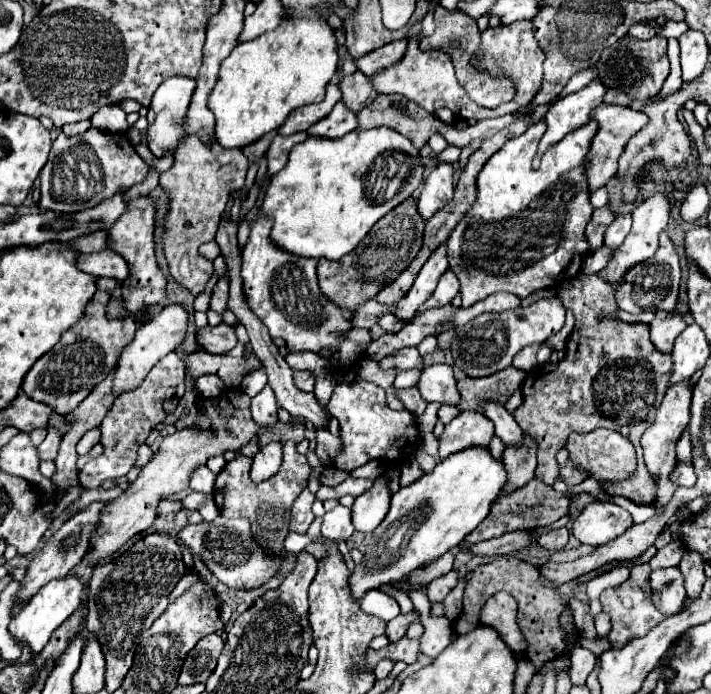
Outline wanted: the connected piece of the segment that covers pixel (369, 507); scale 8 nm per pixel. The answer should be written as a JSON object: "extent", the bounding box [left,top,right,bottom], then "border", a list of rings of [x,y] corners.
{"extent":[352,478,390,534],"border":[[[378,478],[374,486],[358,496],[352,504],[352,524],[358,532],[370,534],[386,516],[390,506],[390,492],[388,492],[388,482],[386,478]]]}

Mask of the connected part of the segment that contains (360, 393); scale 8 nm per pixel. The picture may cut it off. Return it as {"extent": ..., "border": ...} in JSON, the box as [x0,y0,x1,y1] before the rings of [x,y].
{"extent":[328,380,418,472],"border":[[[366,380],[336,384],[328,410],[340,422],[342,452],[334,460],[338,470],[350,472],[370,460],[402,462],[402,458],[406,458],[404,450],[418,442],[418,426],[414,416],[408,410],[390,410],[386,404],[386,394],[378,384]]]}

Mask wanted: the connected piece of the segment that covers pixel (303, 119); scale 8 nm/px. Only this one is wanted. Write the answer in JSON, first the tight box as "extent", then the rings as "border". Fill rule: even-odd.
{"extent":[278,84,340,136],"border":[[[328,84],[326,98],[320,104],[308,104],[308,106],[302,106],[302,108],[294,110],[288,116],[288,120],[278,128],[278,134],[286,136],[286,134],[308,130],[312,124],[316,124],[318,120],[328,116],[338,100],[340,100],[340,88],[338,88],[338,84]]]}

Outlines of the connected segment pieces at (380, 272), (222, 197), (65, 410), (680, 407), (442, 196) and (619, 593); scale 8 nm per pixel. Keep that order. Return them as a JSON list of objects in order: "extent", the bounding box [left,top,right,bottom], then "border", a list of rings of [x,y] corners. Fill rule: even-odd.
[{"extent":[318,198,426,308],"border":[[[406,198],[402,204],[392,208],[388,216],[382,216],[364,236],[364,240],[348,252],[348,256],[342,256],[340,260],[318,260],[318,282],[322,292],[336,300],[336,304],[344,304],[344,308],[358,308],[364,302],[376,298],[376,294],[396,280],[398,274],[402,274],[410,262],[416,258],[418,250],[422,248],[422,236],[424,236],[426,220],[418,214],[416,200]]]},{"extent":[160,134,248,296],"border":[[[196,134],[188,136],[176,150],[170,170],[160,174],[160,186],[168,194],[168,214],[164,220],[164,254],[168,270],[176,284],[184,286],[192,296],[200,294],[214,272],[212,262],[198,254],[198,246],[214,240],[220,214],[226,208],[232,190],[244,186],[248,160],[242,150],[226,150],[220,144],[204,146]]]},{"extent":[22,290,136,416],"border":[[[98,290],[94,298],[84,308],[84,316],[70,326],[60,342],[40,356],[34,366],[26,372],[22,380],[22,390],[36,402],[48,404],[56,414],[66,416],[74,412],[74,408],[100,384],[100,380],[116,366],[116,356],[120,356],[124,344],[132,340],[136,332],[136,322],[132,318],[106,318],[106,306],[110,300],[110,292]]]},{"extent":[640,382,692,504],"border":[[[688,382],[684,384],[674,384],[672,388],[666,390],[664,394],[664,400],[660,402],[658,410],[656,410],[656,418],[652,422],[650,428],[646,428],[646,432],[642,434],[640,438],[640,444],[642,444],[642,450],[644,450],[644,462],[646,462],[646,468],[648,472],[654,476],[654,482],[656,482],[656,498],[654,498],[654,504],[668,504],[668,500],[672,498],[674,490],[678,488],[674,482],[668,480],[668,474],[672,472],[672,468],[676,466],[676,442],[682,434],[682,430],[688,426],[688,400],[692,398],[692,388],[688,386]]]},{"extent":[418,162,454,220],"border":[[[440,162],[432,174],[426,178],[422,194],[418,198],[420,214],[430,220],[444,204],[448,204],[448,198],[452,198],[454,192],[454,166]]]},{"extent":[600,564,666,648],"border":[[[648,564],[634,566],[630,570],[630,578],[624,584],[602,592],[602,596],[600,596],[602,608],[612,618],[612,632],[608,634],[608,640],[612,642],[612,646],[620,648],[630,638],[646,636],[648,630],[652,630],[656,624],[660,624],[660,620],[666,618],[666,616],[660,616],[660,612],[656,612],[650,596],[652,596],[652,590],[650,590],[650,566]]]}]

